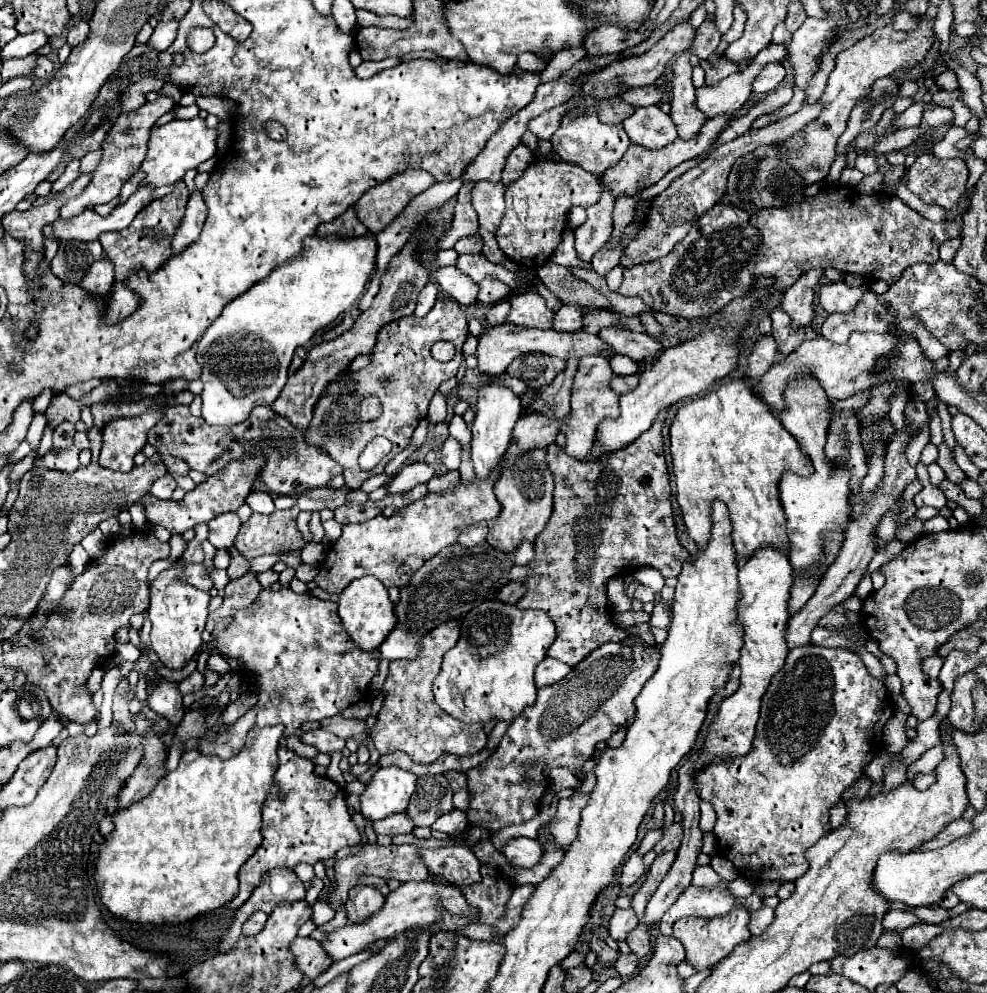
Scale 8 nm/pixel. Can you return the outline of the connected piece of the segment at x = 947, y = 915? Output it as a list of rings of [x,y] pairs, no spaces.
[[[960,903],[960,905],[956,905],[954,909],[942,909],[942,907],[916,907],[916,909],[910,909],[910,913],[916,915],[920,923],[934,923],[934,925],[940,925],[942,921],[956,917],[956,915],[960,915],[960,913],[966,911],[966,909],[968,909],[968,905]]]

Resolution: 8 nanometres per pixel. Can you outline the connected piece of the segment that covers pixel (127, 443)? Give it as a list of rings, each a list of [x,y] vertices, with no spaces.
[[[148,411],[134,419],[116,419],[104,425],[104,445],[100,465],[112,471],[128,473],[134,467],[134,455],[146,445],[148,431],[162,419],[162,411]]]

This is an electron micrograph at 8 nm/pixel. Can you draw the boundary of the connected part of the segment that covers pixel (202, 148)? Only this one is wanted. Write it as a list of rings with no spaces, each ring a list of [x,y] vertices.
[[[200,117],[190,119],[190,121],[174,119],[154,129],[148,141],[146,159],[142,161],[142,171],[146,173],[144,185],[162,187],[162,185],[172,185],[180,181],[188,169],[196,169],[200,163],[216,155],[216,139],[218,139],[218,131],[206,127],[204,119]]]

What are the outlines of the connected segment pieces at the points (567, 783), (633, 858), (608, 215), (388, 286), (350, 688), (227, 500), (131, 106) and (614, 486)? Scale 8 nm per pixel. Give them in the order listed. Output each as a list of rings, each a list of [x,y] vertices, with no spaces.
[[[554,767],[550,771],[550,785],[552,785],[554,791],[560,791],[564,787],[576,789],[580,785],[580,781],[576,779],[574,771],[568,771],[568,767]]]
[[[636,849],[636,851],[626,859],[626,863],[622,865],[620,883],[622,883],[622,885],[632,885],[632,883],[636,883],[644,873],[646,873],[646,867],[644,867],[644,863],[642,863],[642,855],[640,855],[640,851]]]
[[[596,177],[600,183],[600,199],[592,207],[586,209],[588,219],[584,225],[580,225],[574,235],[576,235],[576,251],[582,261],[590,261],[596,251],[602,249],[602,245],[608,241],[612,233],[612,209],[616,199],[608,189],[602,185],[602,179]]]
[[[414,239],[408,241],[404,245],[404,249],[388,265],[388,271],[386,271],[386,275],[382,279],[382,285],[380,285],[380,293],[374,297],[372,307],[368,311],[362,311],[358,315],[358,319],[354,321],[352,329],[344,331],[340,337],[336,337],[332,341],[320,343],[320,345],[316,345],[316,347],[310,349],[308,357],[304,359],[304,365],[296,373],[292,373],[288,377],[288,383],[284,385],[280,397],[272,403],[274,413],[278,413],[282,417],[288,417],[290,423],[296,429],[306,431],[306,427],[310,425],[312,409],[314,409],[316,401],[324,393],[326,385],[336,377],[336,373],[340,369],[344,369],[356,355],[372,353],[372,347],[376,343],[376,335],[380,333],[380,327],[382,325],[388,325],[388,323],[392,323],[396,319],[400,319],[400,317],[406,317],[406,315],[412,315],[414,313],[416,297],[420,295],[420,291],[428,283],[428,273],[430,271],[426,267],[422,267],[418,263],[416,255],[414,255]]]
[[[282,587],[280,591],[262,589],[262,591],[258,593],[258,597],[256,597],[248,607],[236,609],[236,611],[232,613],[232,621],[224,627],[222,633],[218,633],[218,635],[210,641],[210,645],[212,645],[220,655],[224,655],[226,659],[236,659],[236,661],[244,667],[246,675],[248,675],[250,679],[254,679],[254,683],[256,683],[256,687],[258,687],[258,703],[256,703],[244,717],[240,717],[240,719],[232,725],[232,729],[228,731],[228,737],[226,737],[228,741],[222,741],[222,737],[220,737],[218,747],[206,747],[206,741],[200,741],[200,747],[198,747],[198,749],[200,749],[202,753],[216,753],[216,755],[222,757],[222,759],[230,759],[232,755],[236,755],[236,753],[242,749],[242,743],[244,743],[246,733],[250,731],[252,725],[258,725],[258,713],[260,713],[260,711],[268,711],[268,725],[280,725],[280,723],[282,723],[282,725],[286,727],[286,729],[284,729],[284,735],[296,733],[296,729],[298,729],[302,723],[306,723],[306,721],[322,721],[322,719],[326,719],[326,717],[334,717],[334,715],[342,713],[346,707],[354,705],[356,701],[360,701],[360,699],[366,695],[368,683],[370,683],[370,679],[378,673],[378,661],[380,661],[380,653],[378,653],[376,649],[374,649],[374,651],[364,651],[364,649],[356,647],[356,643],[352,643],[352,637],[344,631],[344,627],[342,627],[342,623],[340,623],[340,617],[338,617],[338,613],[336,613],[336,603],[316,599],[312,593],[302,593],[302,595],[298,595],[298,593],[294,593],[292,589],[286,589],[286,587]]]
[[[260,455],[246,457],[242,461],[234,461],[234,463],[226,465],[220,473],[208,477],[204,483],[200,483],[192,491],[188,491],[182,501],[172,501],[172,499],[160,501],[152,495],[146,495],[142,499],[146,505],[146,519],[154,525],[164,525],[166,529],[170,529],[170,533],[184,533],[186,529],[192,529],[198,523],[208,523],[222,513],[238,511],[238,507],[244,503],[246,495],[250,493],[250,487],[254,483],[262,463],[264,463],[264,459],[260,459]]]
[[[146,77],[146,79],[140,79],[138,83],[132,83],[122,95],[122,111],[134,111],[142,107],[146,103],[146,93],[160,91],[164,83],[166,83],[164,79],[154,79],[154,77]]]
[[[664,409],[654,421],[652,429],[642,433],[628,447],[616,451],[616,463],[580,463],[572,459],[552,443],[548,447],[548,467],[556,481],[554,511],[544,531],[536,537],[536,559],[530,563],[532,575],[524,581],[528,593],[516,603],[520,609],[542,609],[556,625],[556,639],[548,649],[548,655],[576,667],[590,651],[606,641],[624,641],[628,631],[612,625],[606,601],[606,581],[616,575],[630,575],[636,569],[648,565],[658,569],[664,577],[678,577],[682,563],[688,559],[688,551],[676,537],[676,525],[670,505],[668,469],[664,461],[662,423],[668,409]]]

